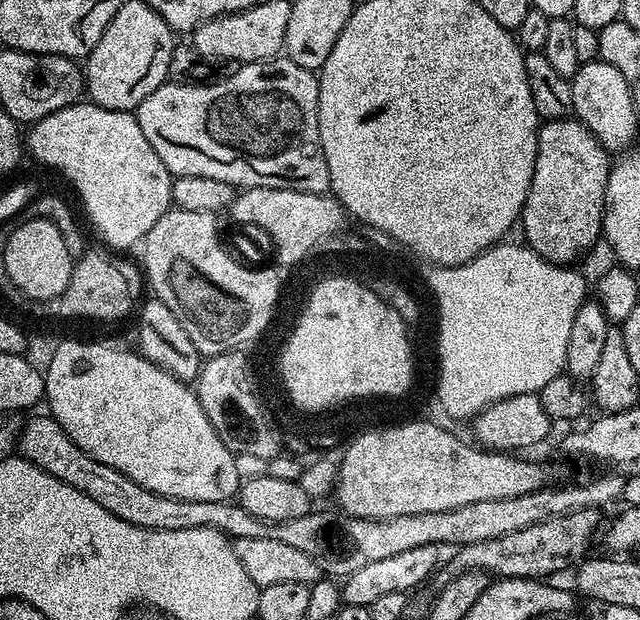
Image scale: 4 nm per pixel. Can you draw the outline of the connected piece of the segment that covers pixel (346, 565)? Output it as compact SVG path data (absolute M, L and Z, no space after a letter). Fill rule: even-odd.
M49 414L34 416L27 424L25 421L21 425L16 448L22 459L52 474L52 478L68 482L72 490L88 494L88 498L92 498L92 502L100 502L100 506L104 506L108 514L116 514L116 518L124 518L124 522L132 522L132 526L161 532L215 528L229 536L231 541L240 538L276 538L276 542L285 542L295 550L308 554L308 558L312 558L312 562L316 562L316 566L330 578L351 576L371 562L392 558L403 550L413 550L415 546L461 546L484 542L500 538L504 534L512 534L516 530L524 530L524 526L536 526L545 520L572 514L576 510L602 510L605 509L605 504L622 500L624 481L622 476L600 476L587 484L568 484L564 488L547 486L532 494L520 494L516 498L496 498L496 502L472 502L456 510L408 514L391 520L365 520L339 514L337 511L334 513L312 510L304 514L304 518L290 518L288 522L270 524L267 520L248 514L248 510L244 510L244 506L234 500L192 502L188 498L172 498L156 494L152 490L144 490L144 486L120 474L120 470L112 470L112 466L104 466L104 462L80 450L80 446L76 446L72 438L64 434L60 422L56 422Z

